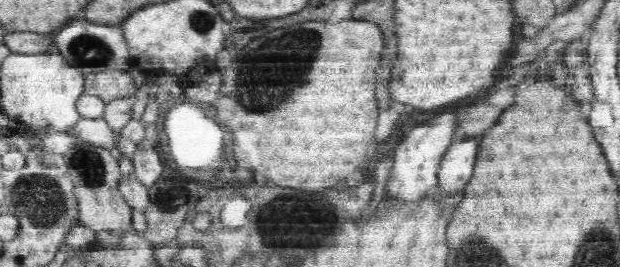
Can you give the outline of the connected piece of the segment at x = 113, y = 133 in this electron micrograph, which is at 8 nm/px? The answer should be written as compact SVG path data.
M83 116L75 125L74 133L80 136L82 141L107 149L115 148L122 135L119 130L113 130L104 117L85 118Z

